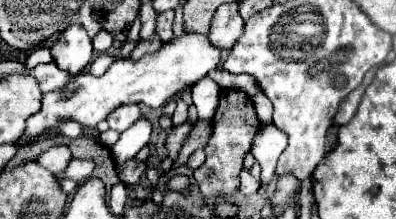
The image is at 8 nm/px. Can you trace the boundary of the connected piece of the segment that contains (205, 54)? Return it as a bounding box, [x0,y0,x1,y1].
[20,33,220,141]

